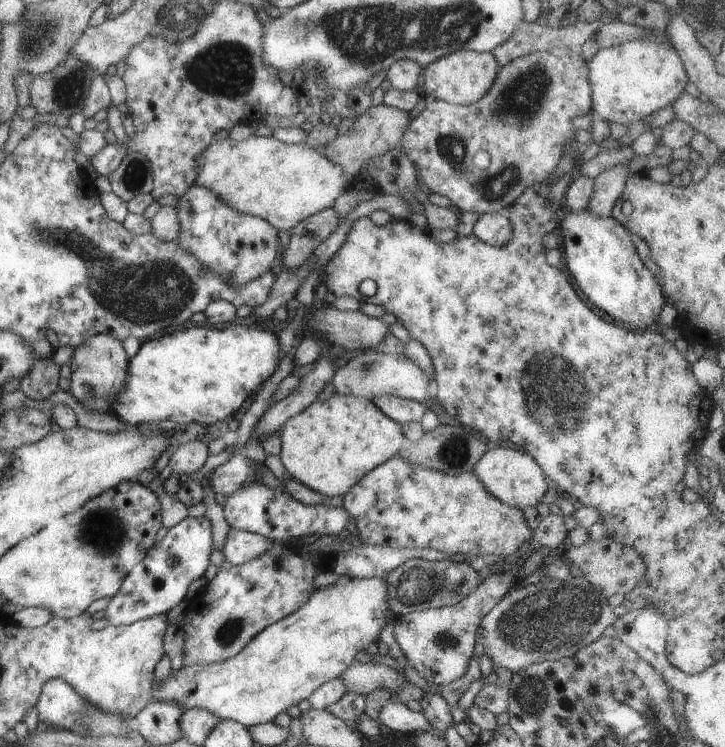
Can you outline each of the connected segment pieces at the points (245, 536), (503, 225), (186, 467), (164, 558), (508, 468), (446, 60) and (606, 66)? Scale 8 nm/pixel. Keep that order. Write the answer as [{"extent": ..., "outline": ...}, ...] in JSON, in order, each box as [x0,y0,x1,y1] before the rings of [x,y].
[{"extent":[221,528,273,566],"outline":[[[228,528],[227,538],[221,546],[221,552],[225,556],[225,561],[237,566],[238,564],[245,564],[247,560],[261,556],[271,546],[273,546],[272,541],[264,536]]]},{"extent":[472,212,511,247],"outline":[[[505,212],[479,215],[472,228],[472,234],[485,244],[499,247],[509,240],[511,223]]]},{"extent":[167,440,207,476],"outline":[[[193,440],[173,447],[168,457],[167,466],[171,468],[173,474],[181,474],[181,476],[193,474],[203,466],[207,456],[207,445],[201,441]]]},{"extent":[104,517,213,626],"outline":[[[187,517],[166,529],[165,536],[157,540],[143,560],[135,564],[123,578],[119,590],[104,608],[104,618],[111,626],[127,626],[155,614],[167,614],[185,596],[187,586],[205,573],[213,549],[211,524],[207,518]]]},{"extent":[472,444,549,508],"outline":[[[495,444],[495,448],[487,449],[487,452],[473,465],[472,471],[491,496],[515,508],[536,507],[537,503],[549,496],[548,478],[537,462],[529,454],[510,448],[509,444],[505,446]]]},{"extent":[421,50,498,105],"outline":[[[472,50],[451,51],[441,58],[436,58],[431,64],[422,69],[421,83],[423,92],[428,99],[439,99],[456,105],[468,105],[477,102],[489,86],[493,84],[498,71],[498,64],[491,52],[477,52]]]},{"extent":[586,36,688,125],"outline":[[[657,36],[599,49],[586,64],[591,88],[591,112],[597,119],[623,125],[637,122],[659,108],[669,108],[684,92],[688,82],[677,51],[669,41],[663,42]]]}]

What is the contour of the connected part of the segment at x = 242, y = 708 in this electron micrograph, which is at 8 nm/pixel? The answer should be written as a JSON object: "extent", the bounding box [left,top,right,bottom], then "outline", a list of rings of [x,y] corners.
{"extent":[151,576,395,728],"outline":[[[347,576],[339,577],[335,583],[319,587],[309,594],[305,604],[285,618],[266,626],[253,636],[241,652],[213,664],[191,664],[170,672],[151,692],[153,701],[175,702],[185,709],[201,708],[217,714],[217,718],[235,720],[246,728],[273,721],[279,712],[308,699],[323,682],[338,677],[354,661],[358,651],[365,650],[369,643],[376,642],[387,618],[395,618],[387,600],[387,584],[384,578],[363,579]]]}

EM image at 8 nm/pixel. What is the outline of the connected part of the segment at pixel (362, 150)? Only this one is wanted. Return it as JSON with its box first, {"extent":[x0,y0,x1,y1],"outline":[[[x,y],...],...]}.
{"extent":[320,103,410,179],"outline":[[[383,103],[377,106],[371,105],[359,115],[352,127],[341,129],[337,138],[333,138],[331,142],[320,148],[320,154],[325,156],[327,160],[331,160],[333,164],[339,164],[347,177],[352,179],[373,158],[377,158],[377,156],[385,154],[387,150],[399,145],[401,135],[404,134],[410,121],[408,114],[409,112]]]}

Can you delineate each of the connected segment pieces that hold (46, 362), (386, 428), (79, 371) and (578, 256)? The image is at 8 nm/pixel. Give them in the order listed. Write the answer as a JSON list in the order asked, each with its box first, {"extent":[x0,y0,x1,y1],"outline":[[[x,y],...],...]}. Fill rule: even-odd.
[{"extent":[19,357,60,400],"outline":[[[41,357],[19,378],[19,390],[31,400],[45,400],[47,396],[59,390],[60,366],[55,365],[51,357]]]},{"extent":[279,392,428,496],"outline":[[[334,392],[327,400],[313,401],[307,408],[291,416],[281,427],[279,460],[286,474],[299,484],[324,496],[344,495],[351,486],[355,486],[357,481],[361,480],[362,476],[365,476],[366,472],[399,453],[404,437],[401,424],[420,422],[427,407],[428,405],[419,404],[414,400],[405,400],[393,395],[376,396],[370,401],[365,397],[340,395]]]},{"extent":[68,334,129,412],"outline":[[[109,334],[89,336],[83,344],[74,348],[69,361],[71,374],[68,393],[85,410],[109,412],[109,404],[113,402],[113,396],[117,396],[117,392],[125,384],[128,368],[129,359],[123,350],[122,341],[109,336]]]},{"extent":[559,209,665,328],"outline":[[[583,209],[567,212],[559,230],[563,236],[563,268],[567,268],[591,304],[611,318],[633,326],[646,328],[657,320],[657,314],[665,304],[661,288],[639,259],[629,238],[630,232],[624,226],[613,217],[599,218]]]}]

